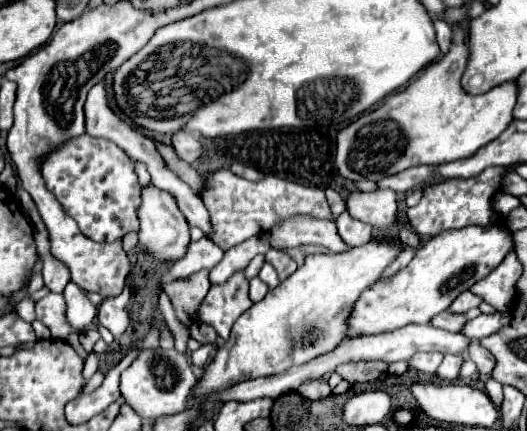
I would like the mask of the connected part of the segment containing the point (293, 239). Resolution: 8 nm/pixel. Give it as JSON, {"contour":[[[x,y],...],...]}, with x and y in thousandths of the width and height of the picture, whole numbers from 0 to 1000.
{"contour":[[[558,501],[512,534],[516,575],[558,575],[573,566],[607,566],[626,585],[653,585],[660,571],[638,538],[638,520],[622,510],[600,510],[588,501]]]}

